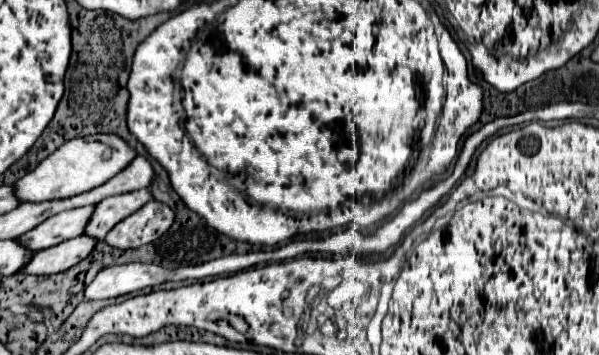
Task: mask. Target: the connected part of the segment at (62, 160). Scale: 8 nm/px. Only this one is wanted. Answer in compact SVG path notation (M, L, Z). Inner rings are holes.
M96 134L96 140L92 136L72 138L70 142L64 142L46 160L42 160L32 172L20 178L16 182L16 194L22 202L44 202L64 196L66 198L76 196L80 192L88 192L108 182L112 176L124 170L134 158L136 158L136 150L116 134ZM112 142L118 142L118 150Z

